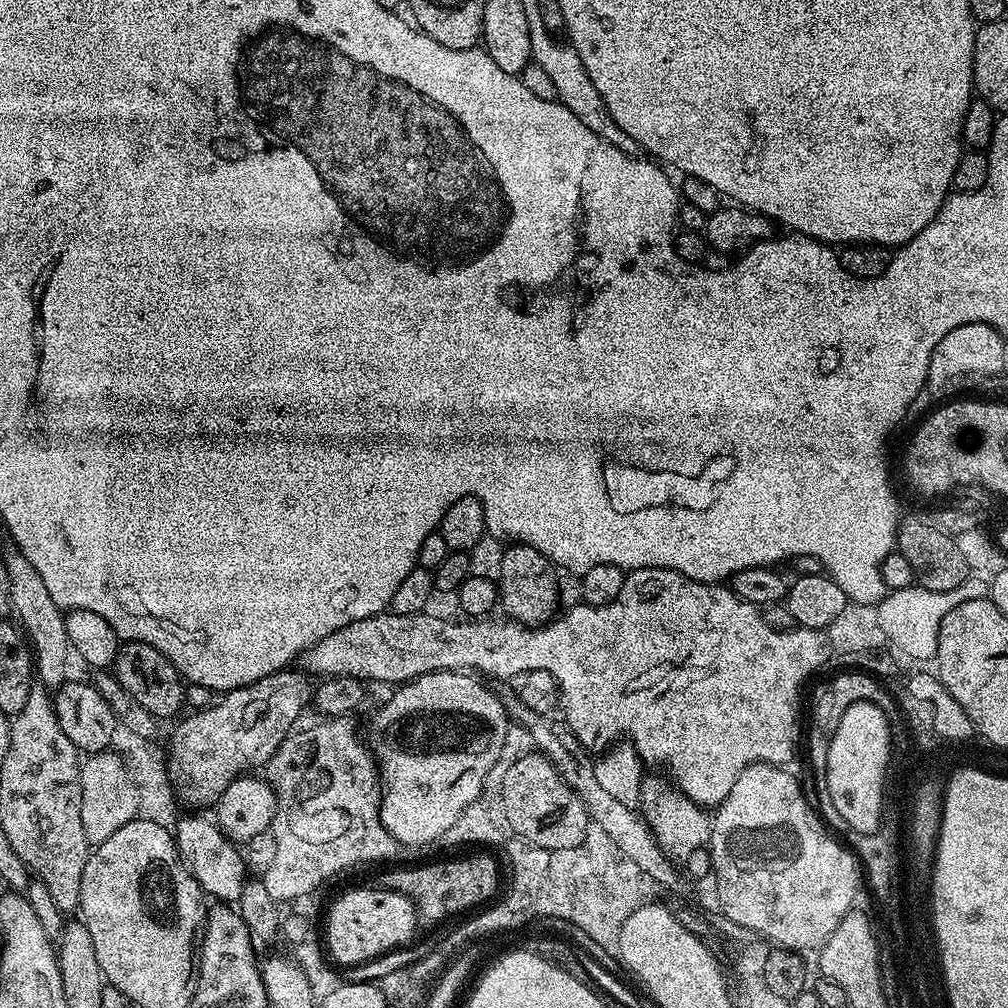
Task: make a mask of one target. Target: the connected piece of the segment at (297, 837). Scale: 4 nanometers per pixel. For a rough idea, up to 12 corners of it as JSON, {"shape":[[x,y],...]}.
{"shape":[[352,720],[293,731],[276,789],[270,898],[398,851]]}

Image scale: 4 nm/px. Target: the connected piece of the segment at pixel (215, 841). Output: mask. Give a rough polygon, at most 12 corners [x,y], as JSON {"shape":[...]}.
{"shape":[[181,815],[176,848],[200,889],[239,901],[241,849],[211,819]]}

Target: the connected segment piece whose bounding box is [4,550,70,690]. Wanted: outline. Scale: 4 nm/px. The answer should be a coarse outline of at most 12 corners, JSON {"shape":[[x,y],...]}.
{"shape":[[20,552],[4,560],[8,600],[39,683],[70,676],[65,613]]}

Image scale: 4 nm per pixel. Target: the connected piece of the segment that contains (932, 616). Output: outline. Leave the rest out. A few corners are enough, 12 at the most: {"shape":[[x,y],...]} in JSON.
{"shape":[[970,574],[953,590],[913,584],[875,611],[887,643],[914,660],[936,657],[946,614],[985,600]]}

